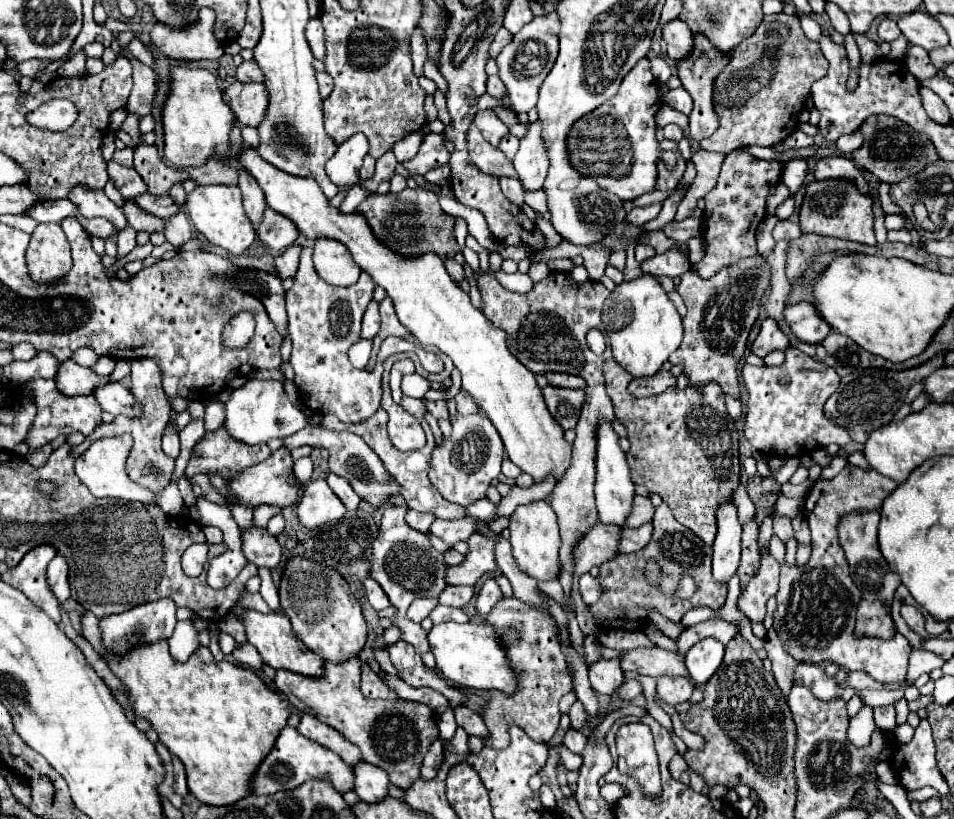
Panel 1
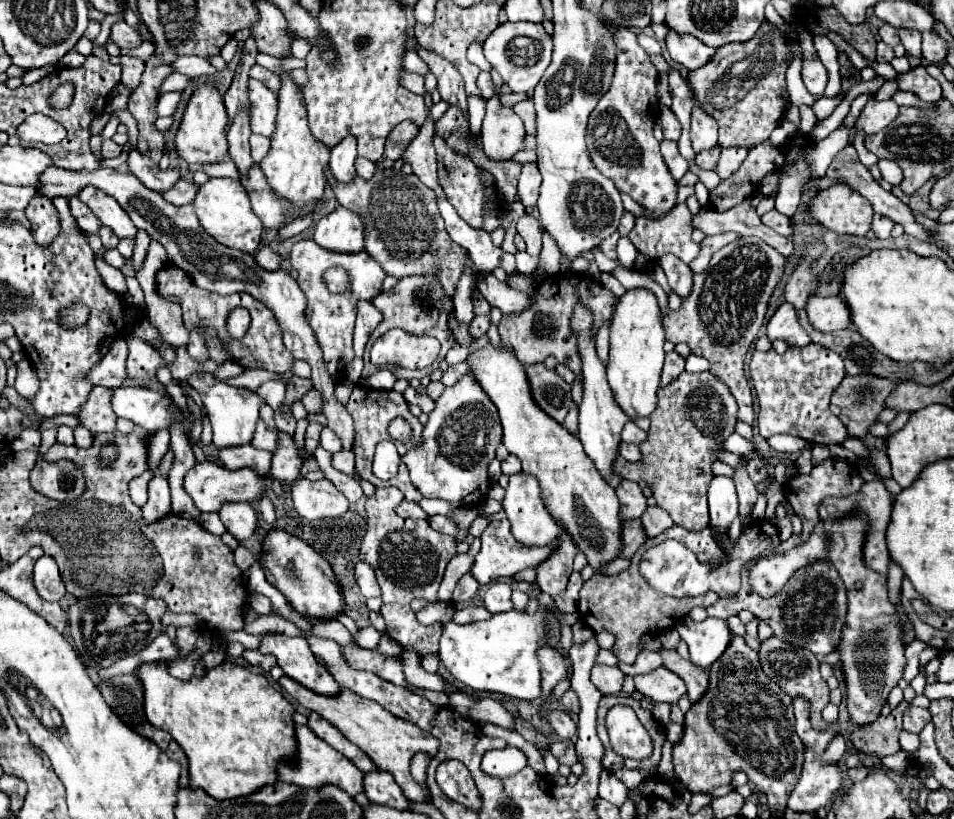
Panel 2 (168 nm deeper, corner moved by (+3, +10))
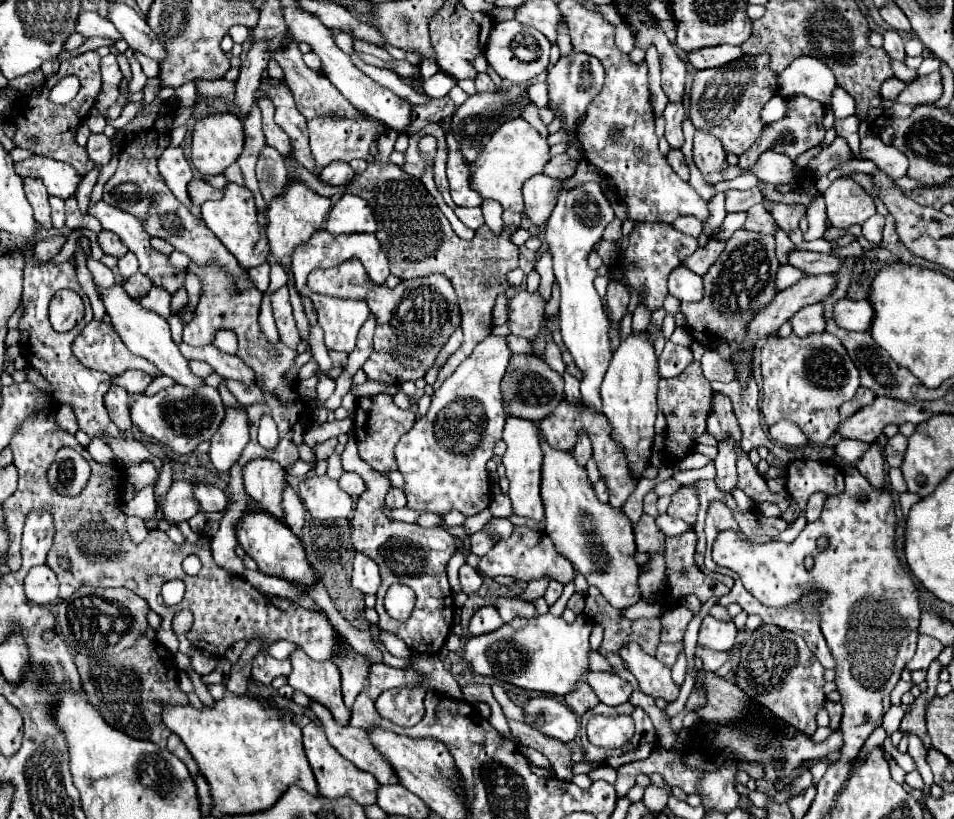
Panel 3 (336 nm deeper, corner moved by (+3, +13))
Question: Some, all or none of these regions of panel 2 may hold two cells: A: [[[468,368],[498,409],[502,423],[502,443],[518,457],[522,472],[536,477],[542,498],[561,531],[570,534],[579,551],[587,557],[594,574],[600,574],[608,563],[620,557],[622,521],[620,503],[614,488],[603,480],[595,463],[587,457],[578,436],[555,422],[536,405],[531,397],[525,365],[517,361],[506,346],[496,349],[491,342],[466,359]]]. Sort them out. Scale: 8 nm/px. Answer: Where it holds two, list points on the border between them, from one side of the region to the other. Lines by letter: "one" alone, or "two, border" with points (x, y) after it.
A: one

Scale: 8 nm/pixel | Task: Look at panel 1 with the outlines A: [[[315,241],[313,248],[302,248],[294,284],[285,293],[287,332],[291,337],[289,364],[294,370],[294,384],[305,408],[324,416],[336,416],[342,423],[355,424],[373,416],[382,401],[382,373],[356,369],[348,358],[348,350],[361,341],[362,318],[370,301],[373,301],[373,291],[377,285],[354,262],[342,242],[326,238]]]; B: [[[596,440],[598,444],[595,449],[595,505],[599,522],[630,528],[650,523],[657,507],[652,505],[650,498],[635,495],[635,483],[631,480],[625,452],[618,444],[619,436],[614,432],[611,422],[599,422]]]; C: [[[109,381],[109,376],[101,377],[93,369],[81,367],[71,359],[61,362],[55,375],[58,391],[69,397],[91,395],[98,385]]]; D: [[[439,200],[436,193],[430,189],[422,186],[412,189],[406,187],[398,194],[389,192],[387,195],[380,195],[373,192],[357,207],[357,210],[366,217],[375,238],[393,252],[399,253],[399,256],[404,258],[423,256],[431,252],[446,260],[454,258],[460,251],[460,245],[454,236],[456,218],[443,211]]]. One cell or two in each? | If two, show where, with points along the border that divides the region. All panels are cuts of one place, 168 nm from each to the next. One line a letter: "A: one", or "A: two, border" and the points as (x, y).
A: two, border (313, 248), (312, 262), (315, 271), (330, 284), (348, 286), (357, 281), (362, 270)
B: two, border (635, 495), (629, 514), (625, 518), (625, 525)
C: one
D: one

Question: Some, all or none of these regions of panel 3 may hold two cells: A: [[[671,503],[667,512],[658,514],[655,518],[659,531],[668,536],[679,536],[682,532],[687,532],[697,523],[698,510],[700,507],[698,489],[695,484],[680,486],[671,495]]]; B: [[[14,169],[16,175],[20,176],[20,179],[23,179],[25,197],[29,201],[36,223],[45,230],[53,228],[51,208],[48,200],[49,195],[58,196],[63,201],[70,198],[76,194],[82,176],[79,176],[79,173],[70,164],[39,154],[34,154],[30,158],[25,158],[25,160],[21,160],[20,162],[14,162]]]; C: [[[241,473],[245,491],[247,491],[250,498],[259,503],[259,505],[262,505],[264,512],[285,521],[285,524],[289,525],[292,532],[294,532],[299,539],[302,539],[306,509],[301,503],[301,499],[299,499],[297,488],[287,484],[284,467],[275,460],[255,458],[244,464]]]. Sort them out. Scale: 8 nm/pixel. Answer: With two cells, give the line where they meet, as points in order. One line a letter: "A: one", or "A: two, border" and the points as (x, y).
A: two, border (665, 513), (679, 517), (690, 527)
B: two, border (23, 179), (39, 179), (50, 194)
C: two, border (286, 483), (281, 492), (282, 519)

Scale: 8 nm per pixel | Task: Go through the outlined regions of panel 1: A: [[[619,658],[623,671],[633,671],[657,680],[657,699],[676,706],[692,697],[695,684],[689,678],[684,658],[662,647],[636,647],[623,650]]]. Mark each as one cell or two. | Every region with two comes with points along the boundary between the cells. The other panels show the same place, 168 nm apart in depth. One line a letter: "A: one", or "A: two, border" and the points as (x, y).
A: two, border (688, 676), (662, 675), (656, 679)

